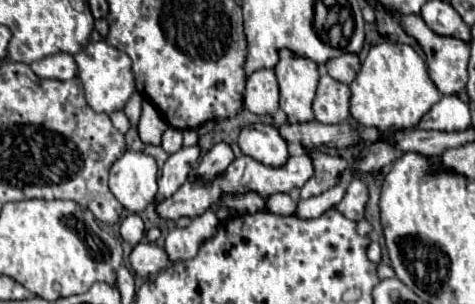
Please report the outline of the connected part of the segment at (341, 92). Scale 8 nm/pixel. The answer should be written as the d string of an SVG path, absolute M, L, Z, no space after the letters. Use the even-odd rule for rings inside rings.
M322 75L312 109L318 123L346 121L350 115L350 87L330 75Z

